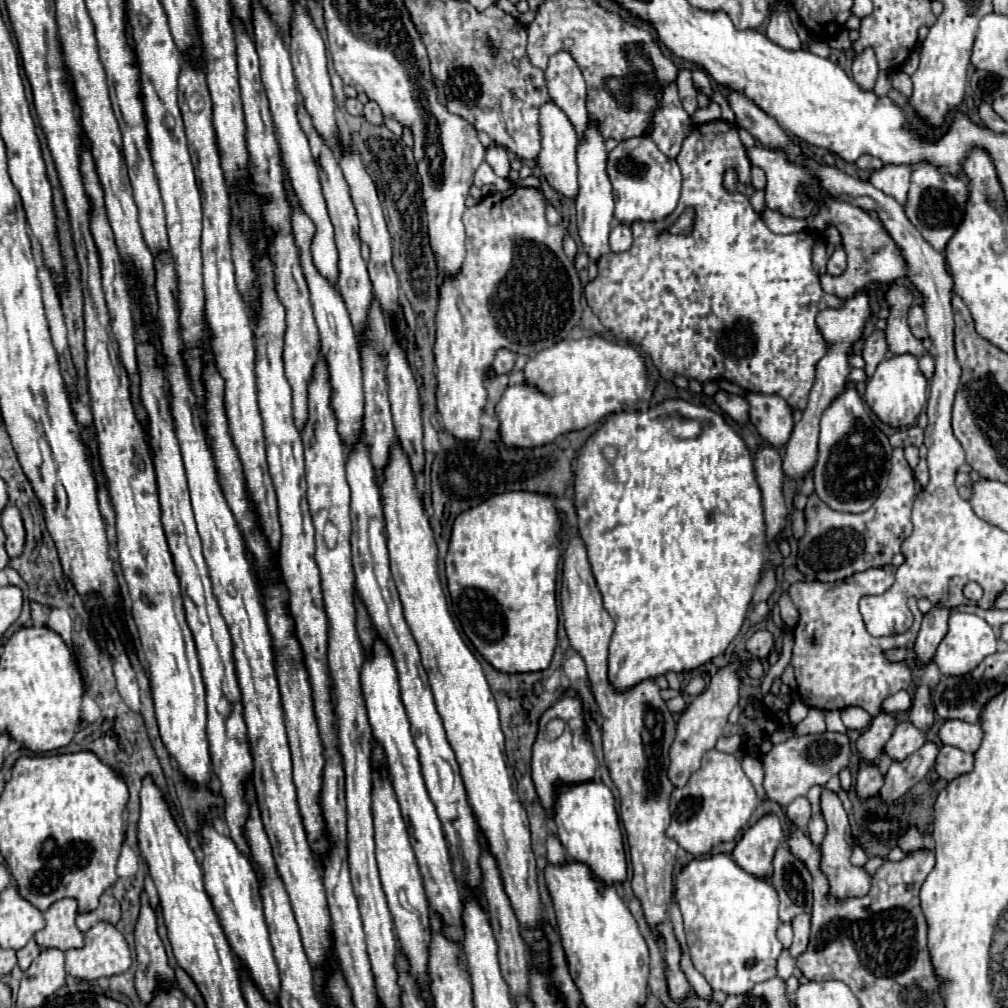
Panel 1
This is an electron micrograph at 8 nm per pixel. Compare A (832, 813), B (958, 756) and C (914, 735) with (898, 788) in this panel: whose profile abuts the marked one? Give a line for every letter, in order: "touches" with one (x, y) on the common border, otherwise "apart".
A: apart
B: touches (936, 756)
C: touches (911, 753)

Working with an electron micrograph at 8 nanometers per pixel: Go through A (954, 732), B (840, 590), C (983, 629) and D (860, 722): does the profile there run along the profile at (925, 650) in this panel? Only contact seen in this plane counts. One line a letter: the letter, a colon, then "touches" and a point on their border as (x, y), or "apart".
A: apart
B: touches (918, 632)
C: touches (942, 638)
D: apart

